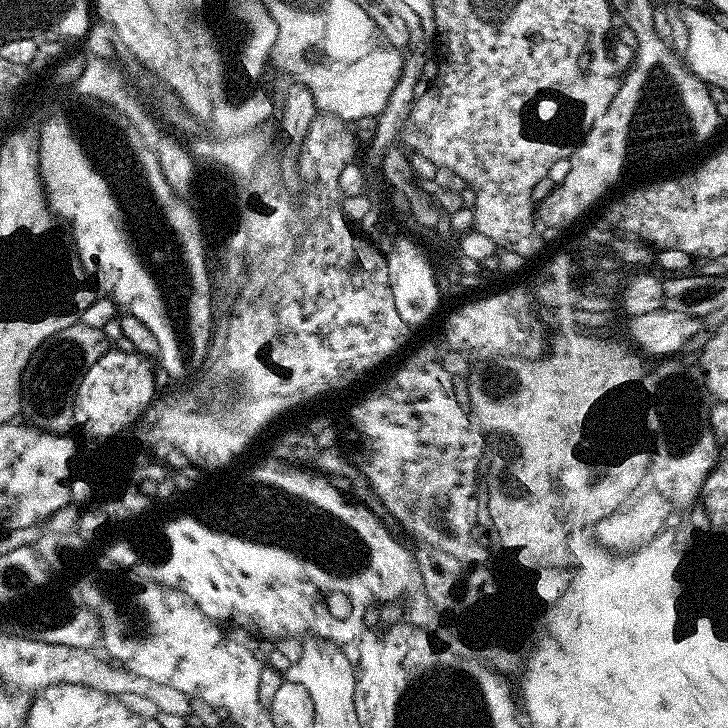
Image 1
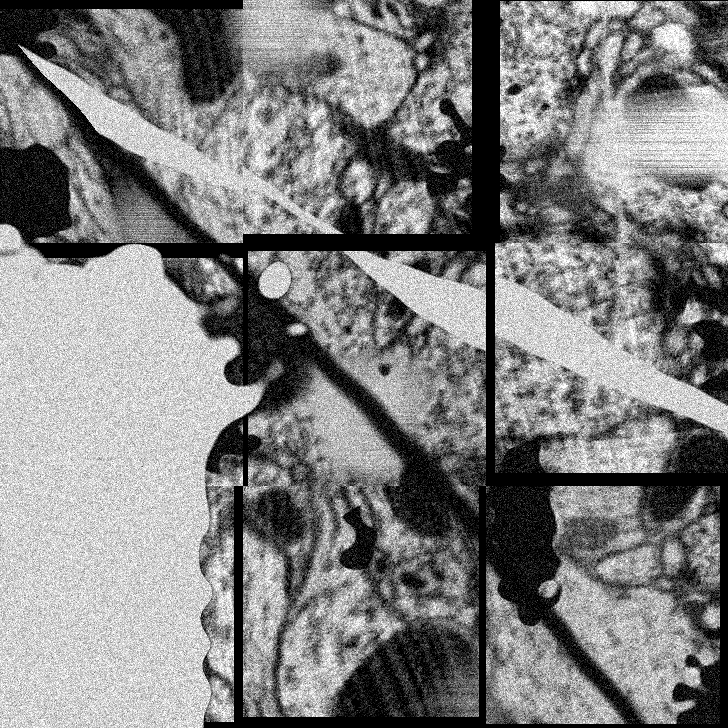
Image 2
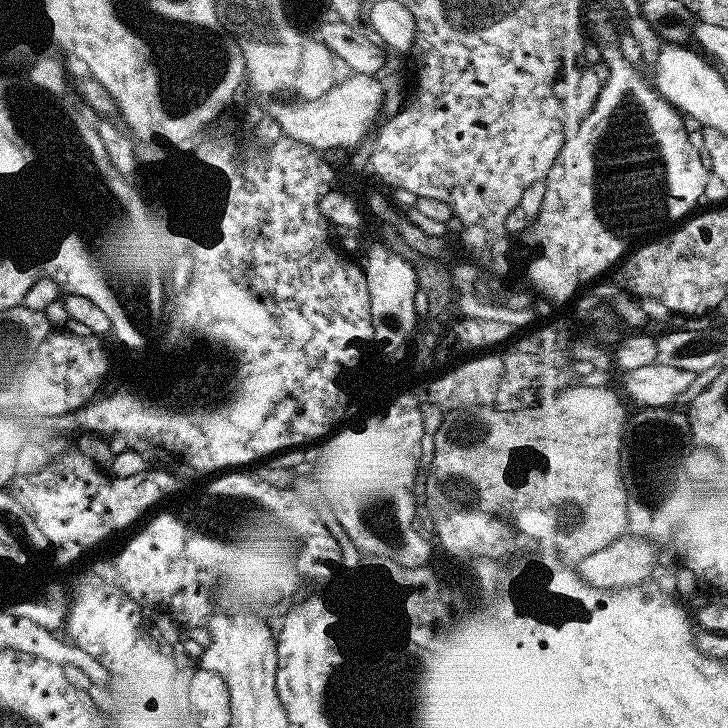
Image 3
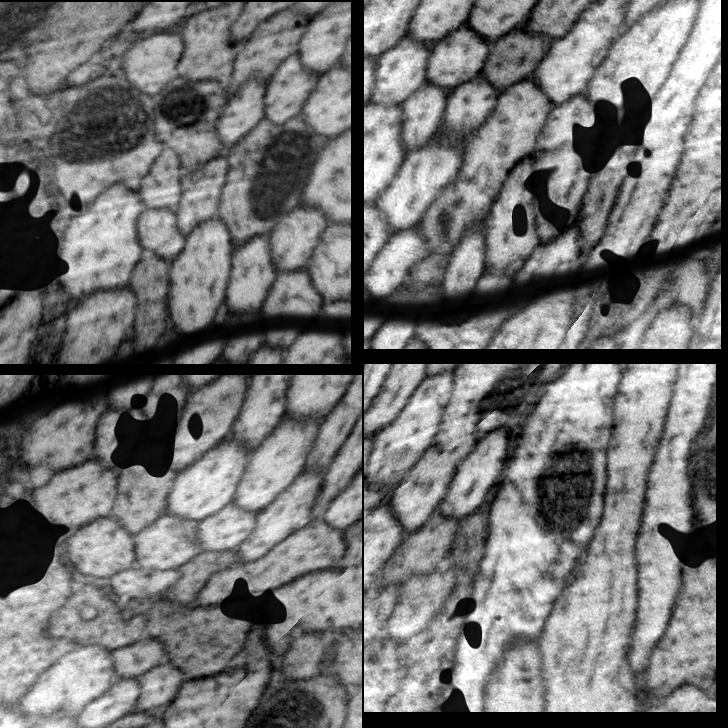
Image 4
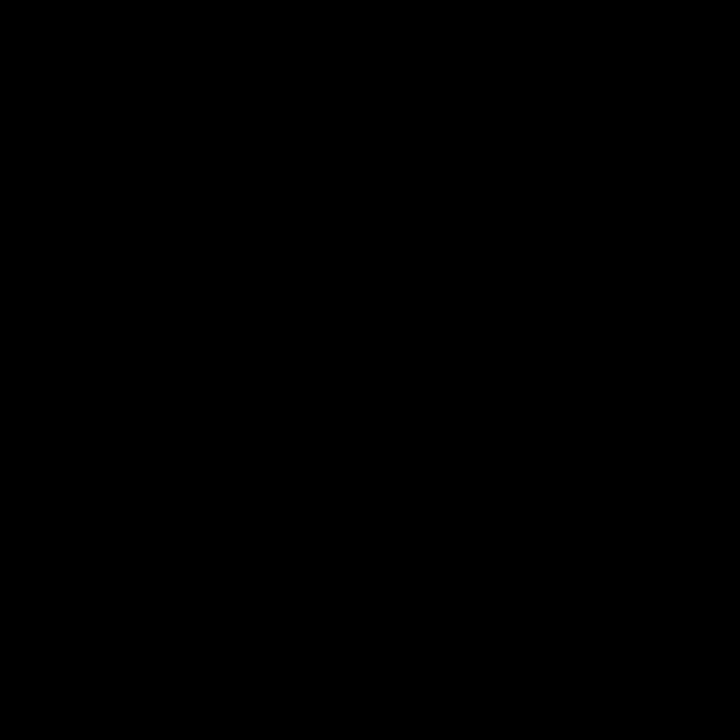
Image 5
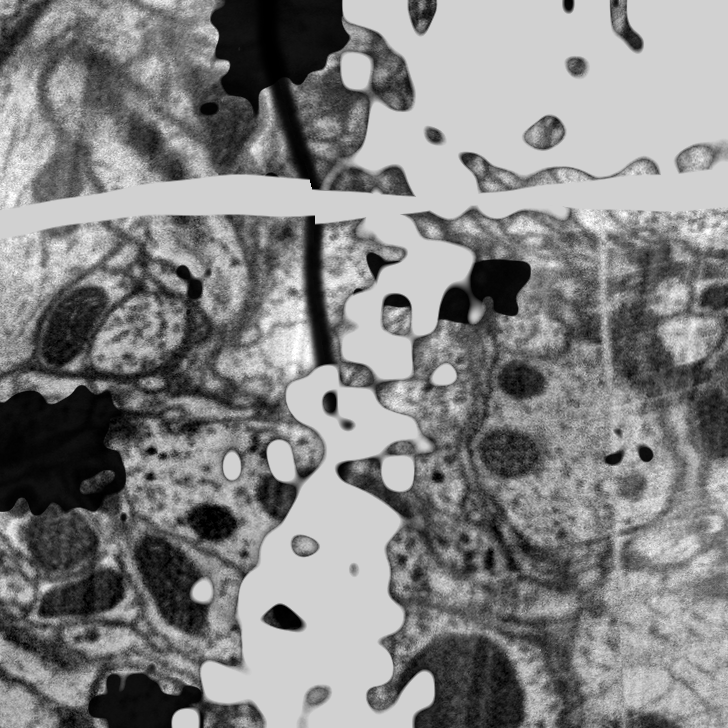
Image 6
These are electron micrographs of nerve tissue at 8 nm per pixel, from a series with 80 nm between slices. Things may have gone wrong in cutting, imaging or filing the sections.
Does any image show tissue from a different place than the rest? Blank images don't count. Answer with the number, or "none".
4

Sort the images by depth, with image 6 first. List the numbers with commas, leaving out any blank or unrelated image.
6, 1, 3, 2

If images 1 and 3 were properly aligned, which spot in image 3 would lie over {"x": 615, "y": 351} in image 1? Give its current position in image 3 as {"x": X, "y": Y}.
{"x": 593, "y": 403}

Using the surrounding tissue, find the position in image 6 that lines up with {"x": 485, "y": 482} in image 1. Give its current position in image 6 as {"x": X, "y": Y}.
{"x": 474, "y": 452}

